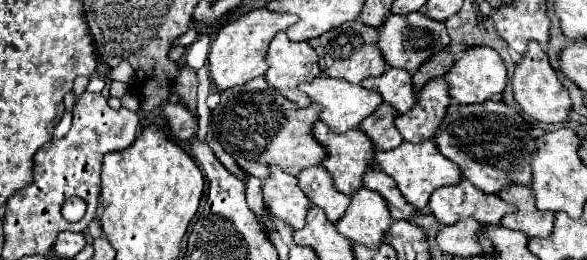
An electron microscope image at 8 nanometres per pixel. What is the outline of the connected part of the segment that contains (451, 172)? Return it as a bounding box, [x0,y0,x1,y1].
[375,140,461,210]

